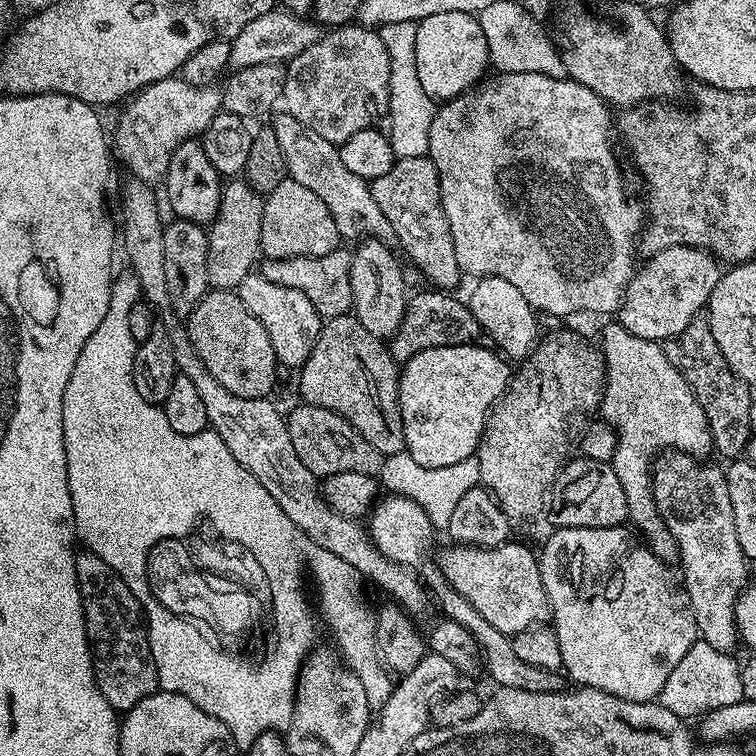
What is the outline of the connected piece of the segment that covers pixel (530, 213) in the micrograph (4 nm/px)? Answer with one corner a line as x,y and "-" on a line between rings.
496,72
485,75
474,88
456,96
453,100
443,101
434,114
434,122
430,122
430,146
427,157
434,162
440,179
442,206
446,214
446,222
450,230
450,238
454,246
454,254
458,256
461,273
506,278
518,290
522,290
522,298
530,302
537,313
557,318
572,316
575,312
612,312
619,309
624,291
632,281
632,251
637,251
638,237
646,220
643,207
628,201
628,192
620,181
620,168
616,165
616,152
612,149
614,140
614,118
608,114
609,105
600,99
586,86
576,80
559,80
546,78
546,74
530,74
529,72

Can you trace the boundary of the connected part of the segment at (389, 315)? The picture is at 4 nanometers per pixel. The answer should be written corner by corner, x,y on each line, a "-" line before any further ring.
365,238
355,245
350,266
352,312
356,320
362,322
362,326
366,326
370,334
374,334
374,338
385,342
391,340
398,330
408,305
408,296
404,292
405,265
402,262
400,265
397,253
392,253
392,250
381,240

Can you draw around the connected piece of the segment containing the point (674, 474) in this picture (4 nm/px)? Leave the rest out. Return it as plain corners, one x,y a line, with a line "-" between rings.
675,450
657,455
652,474
652,497
660,511
660,519
664,521
667,535
671,539
673,536
680,547
680,560
684,563
682,583
684,591
688,593
688,601
692,603
699,639
714,646
714,650
731,653
732,647
738,644
736,600
746,587
750,564
742,554
742,546
738,546
738,534
734,534
734,510
730,506
730,490
725,469
704,463
708,462

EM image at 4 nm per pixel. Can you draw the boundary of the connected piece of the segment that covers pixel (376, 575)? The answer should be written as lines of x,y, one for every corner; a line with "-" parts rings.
171,310
165,313
162,326
170,334
177,373
194,382
202,403
206,405
206,418
211,431
219,434
222,442
226,442
230,454
234,454
241,466
250,470
250,474
254,474
254,478
258,478
258,482
266,486
270,498
274,498
274,502
278,502
278,506
286,510
286,518
290,518
290,522
301,528
314,543
322,546
322,550
330,550
330,554
338,554
342,562
350,562
350,566
361,577
369,576
382,591
389,592
392,595
389,597
407,613
426,611
430,596
421,577
419,580
412,573
415,571
411,567
381,554
372,543
367,527
359,519
338,514
324,499
318,477
306,470
306,466
302,466
302,458
298,458
298,453
290,442
285,413
280,413
271,404
271,399
255,400
230,394
226,386
219,384
210,370
206,370
206,362
198,358
198,350
194,350
181,317

